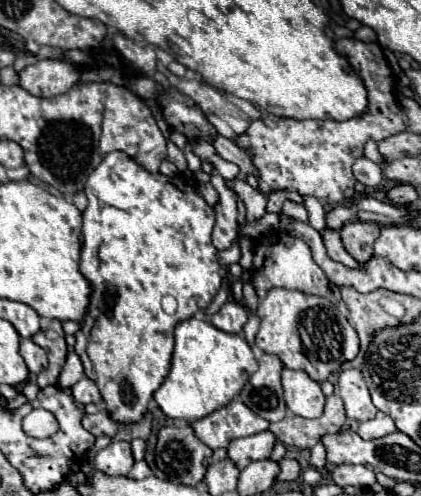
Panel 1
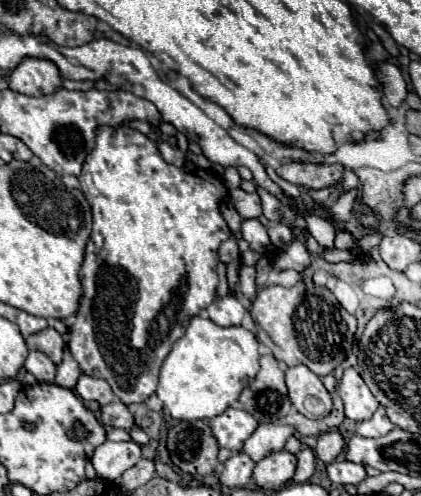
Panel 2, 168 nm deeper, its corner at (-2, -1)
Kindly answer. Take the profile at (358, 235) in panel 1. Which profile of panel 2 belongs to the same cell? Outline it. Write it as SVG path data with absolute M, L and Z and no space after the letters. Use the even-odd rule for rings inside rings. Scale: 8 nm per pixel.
M340 230L336 234L336 248L338 250L352 250L352 248L356 248L356 244L358 244L358 240L348 230Z

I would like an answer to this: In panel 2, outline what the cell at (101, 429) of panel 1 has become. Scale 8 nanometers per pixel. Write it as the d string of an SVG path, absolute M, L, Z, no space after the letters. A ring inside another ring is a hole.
M114 400L112 404L106 404L102 406L102 412L100 412L100 422L104 426L112 426L112 428L122 428L122 430L128 430L134 426L134 418L128 410L128 406L120 404L120 400Z

